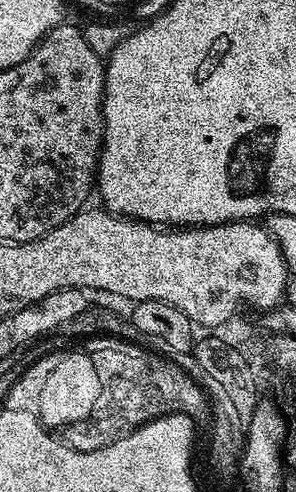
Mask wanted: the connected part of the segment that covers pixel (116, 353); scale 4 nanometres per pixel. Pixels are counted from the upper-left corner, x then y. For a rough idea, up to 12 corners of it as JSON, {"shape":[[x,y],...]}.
{"shape":[[94,336],[101,390],[90,417],[64,426],[75,451],[103,449],[172,413],[210,412],[168,356]]}

